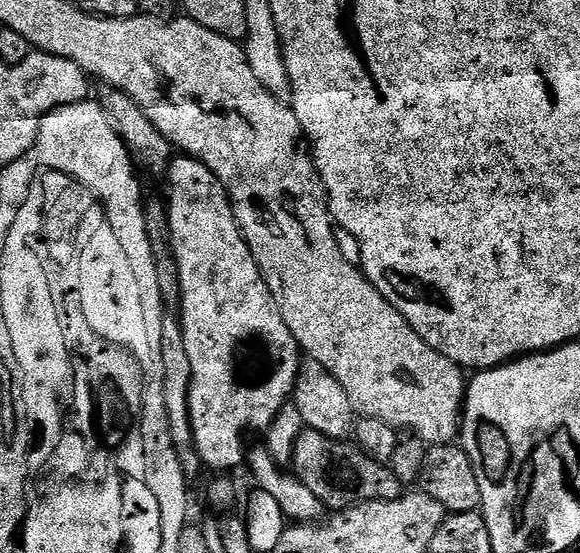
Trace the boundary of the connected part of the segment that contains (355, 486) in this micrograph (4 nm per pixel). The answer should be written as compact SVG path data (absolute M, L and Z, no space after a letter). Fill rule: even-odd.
M308 427L297 438L293 472L302 484L317 494L327 510L342 510L370 500L397 500L405 492L388 465L373 462L373 458L366 456L354 443L334 440Z

